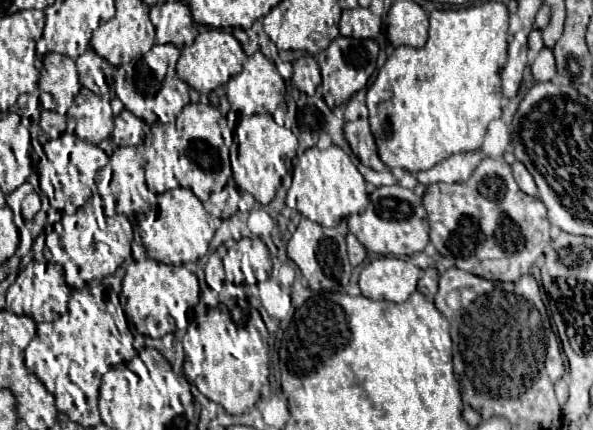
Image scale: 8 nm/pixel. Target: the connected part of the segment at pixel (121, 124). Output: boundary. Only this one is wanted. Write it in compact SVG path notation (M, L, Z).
M123 110L115 116L115 130L111 134L117 146L139 146L143 142L143 120L133 116L129 110Z

